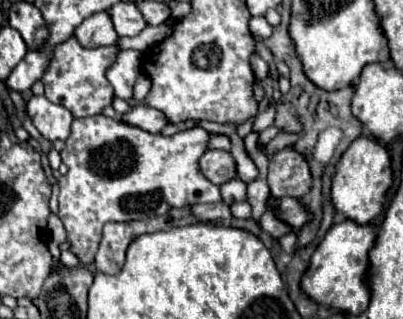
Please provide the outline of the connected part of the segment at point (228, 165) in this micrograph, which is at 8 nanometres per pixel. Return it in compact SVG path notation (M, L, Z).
M206 151L198 159L198 167L206 179L214 185L222 185L236 177L236 165L228 151Z

